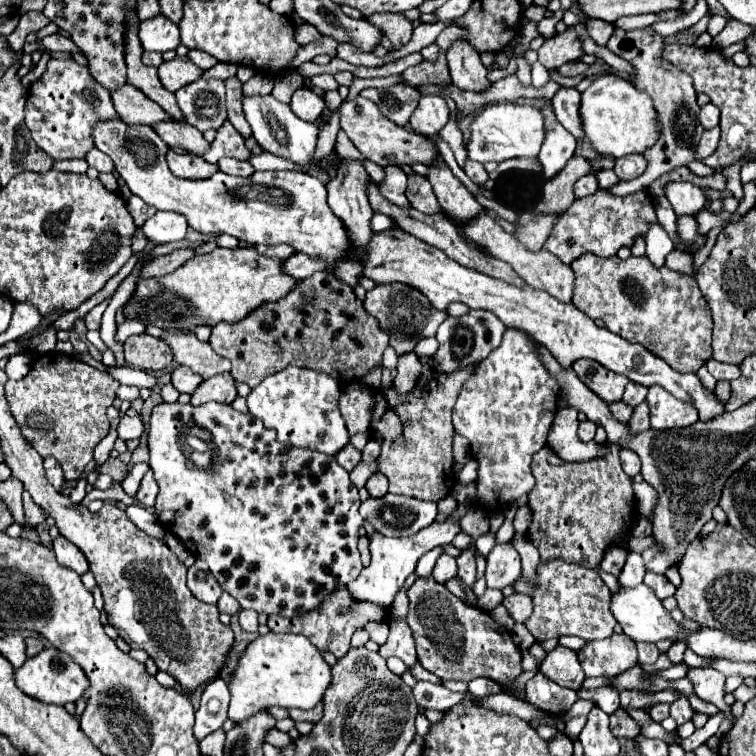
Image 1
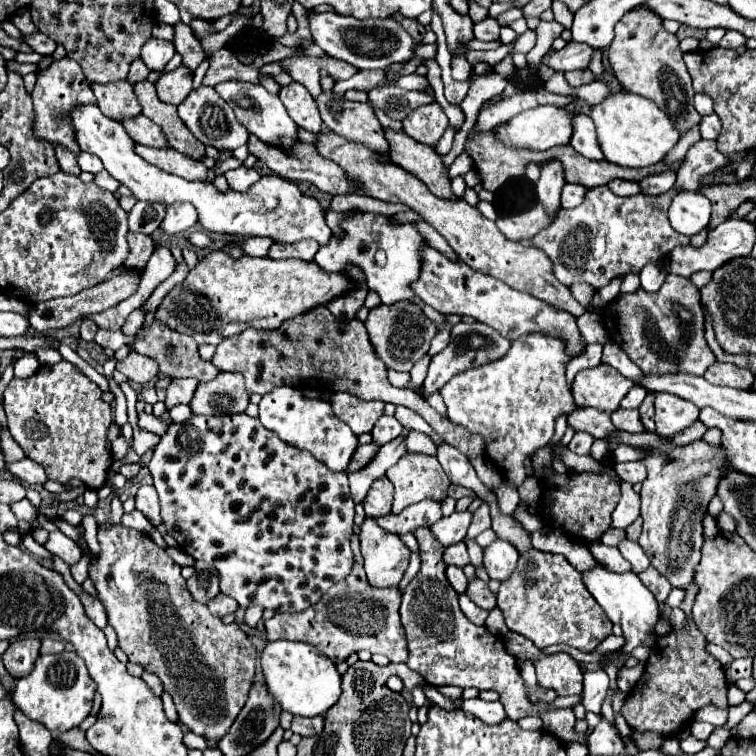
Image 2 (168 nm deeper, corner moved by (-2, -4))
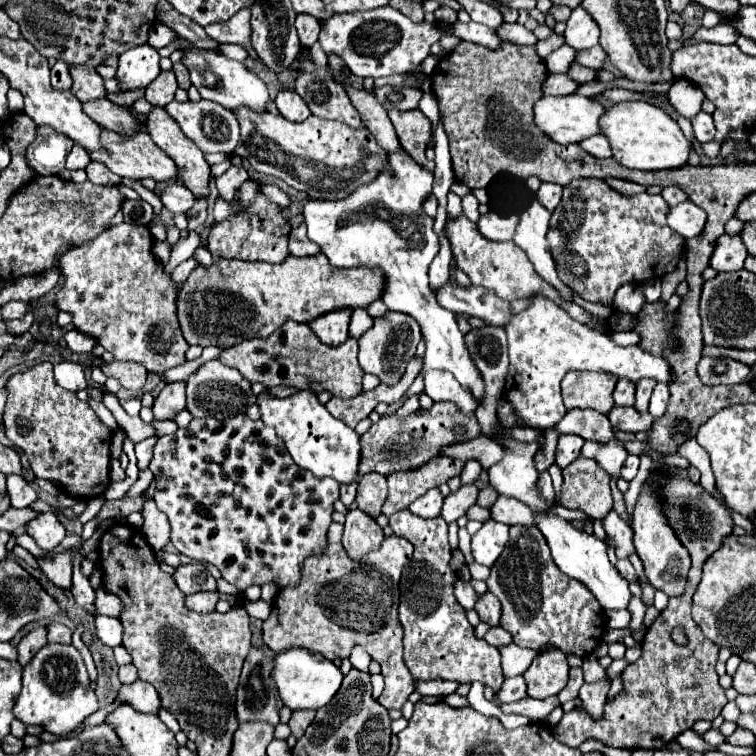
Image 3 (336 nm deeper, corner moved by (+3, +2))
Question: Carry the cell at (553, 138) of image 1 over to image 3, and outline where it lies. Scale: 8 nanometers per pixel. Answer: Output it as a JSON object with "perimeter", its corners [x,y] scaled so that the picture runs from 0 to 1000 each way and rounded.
{"perimeter":[[[708,259],[705,267],[700,270],[700,275],[689,283],[689,294],[681,304],[679,320],[697,333],[697,339],[705,347],[705,352],[710,354],[713,365],[721,368],[729,378],[734,378],[747,397],[755,397],[753,378],[747,378],[737,368],[734,349],[731,349],[729,333],[726,333],[726,325],[721,317],[721,310],[726,304],[726,291],[729,291],[729,280],[721,272],[716,272],[716,267]]]}

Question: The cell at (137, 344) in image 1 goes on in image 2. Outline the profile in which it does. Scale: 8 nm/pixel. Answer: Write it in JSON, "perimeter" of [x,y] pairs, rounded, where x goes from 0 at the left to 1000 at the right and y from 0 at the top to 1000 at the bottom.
{"perimeter":[[[169,468],[153,481],[153,489],[183,508],[196,508],[209,500],[209,481],[201,474],[188,474],[185,468]]]}

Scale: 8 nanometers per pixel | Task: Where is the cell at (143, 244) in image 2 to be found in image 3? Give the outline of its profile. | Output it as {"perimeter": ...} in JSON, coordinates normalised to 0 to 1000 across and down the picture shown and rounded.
{"perimeter":[[[157,296],[139,304],[126,317],[89,331],[81,341],[81,360],[86,365],[86,376],[75,389],[75,405],[81,410],[94,413],[97,431],[128,447],[134,458],[144,463],[155,476],[184,479],[197,492],[216,495],[218,489],[245,479],[245,466],[250,455],[237,437],[237,426],[231,415],[231,394],[237,376],[229,376],[226,365],[216,360],[216,354],[205,347],[200,325],[202,325],[202,312],[194,299]]]}

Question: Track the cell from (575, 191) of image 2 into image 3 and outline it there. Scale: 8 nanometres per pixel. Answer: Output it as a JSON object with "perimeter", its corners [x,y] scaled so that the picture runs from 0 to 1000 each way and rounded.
{"perimeter":[[[718,241],[716,249],[710,251],[710,262],[713,267],[724,275],[724,278],[734,278],[734,272],[742,267],[745,259],[745,249],[739,243],[729,243],[729,241]]]}

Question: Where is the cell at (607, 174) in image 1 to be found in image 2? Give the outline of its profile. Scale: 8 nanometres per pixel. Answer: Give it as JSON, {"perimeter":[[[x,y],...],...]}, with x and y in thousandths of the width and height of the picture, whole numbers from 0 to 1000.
{"perimeter":[[[810,238],[804,243],[804,249],[815,257],[815,259],[839,259],[847,254],[844,241],[828,241],[828,238]]]}

